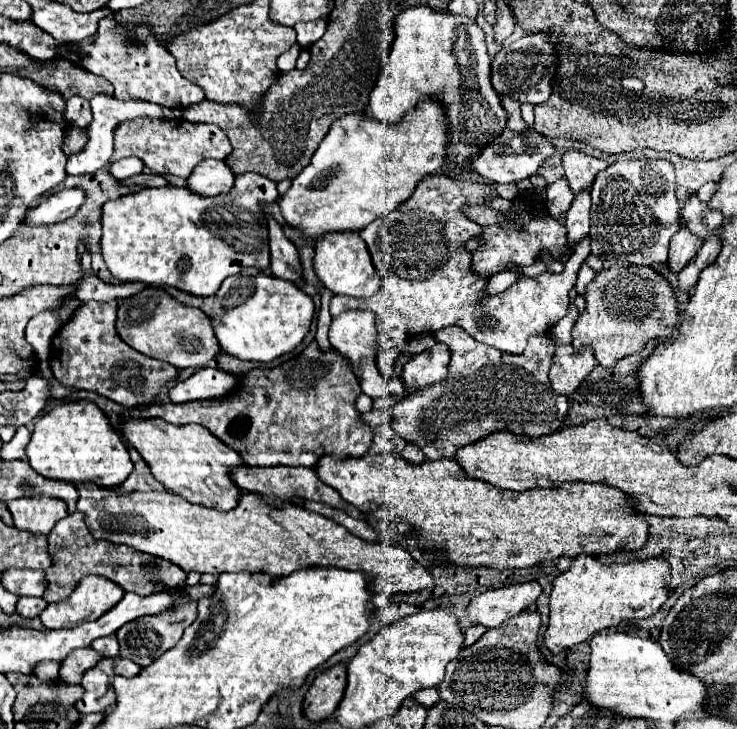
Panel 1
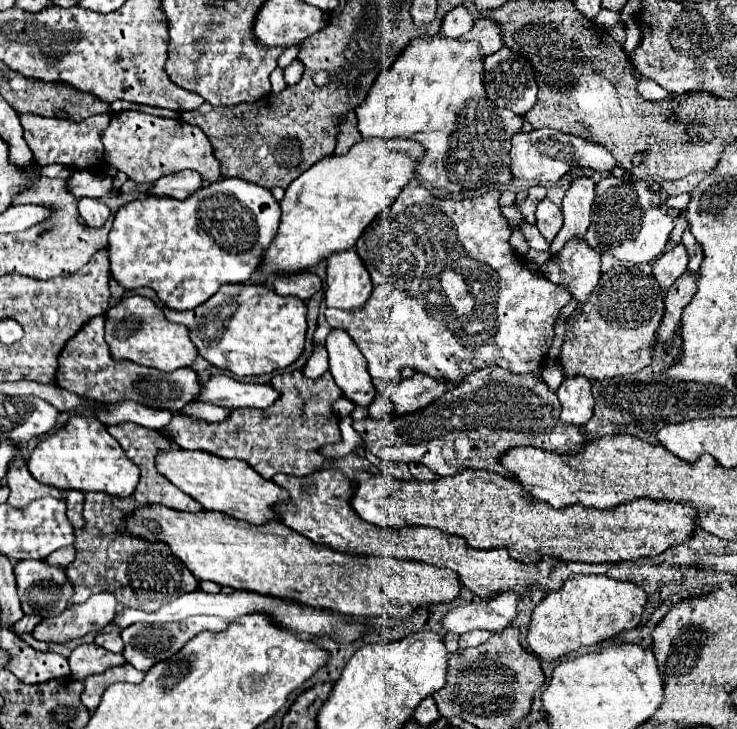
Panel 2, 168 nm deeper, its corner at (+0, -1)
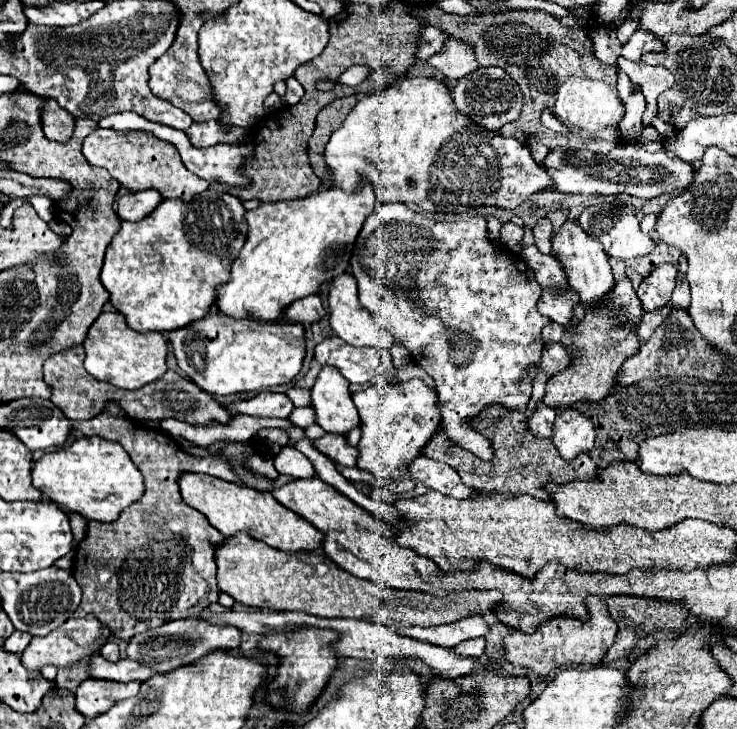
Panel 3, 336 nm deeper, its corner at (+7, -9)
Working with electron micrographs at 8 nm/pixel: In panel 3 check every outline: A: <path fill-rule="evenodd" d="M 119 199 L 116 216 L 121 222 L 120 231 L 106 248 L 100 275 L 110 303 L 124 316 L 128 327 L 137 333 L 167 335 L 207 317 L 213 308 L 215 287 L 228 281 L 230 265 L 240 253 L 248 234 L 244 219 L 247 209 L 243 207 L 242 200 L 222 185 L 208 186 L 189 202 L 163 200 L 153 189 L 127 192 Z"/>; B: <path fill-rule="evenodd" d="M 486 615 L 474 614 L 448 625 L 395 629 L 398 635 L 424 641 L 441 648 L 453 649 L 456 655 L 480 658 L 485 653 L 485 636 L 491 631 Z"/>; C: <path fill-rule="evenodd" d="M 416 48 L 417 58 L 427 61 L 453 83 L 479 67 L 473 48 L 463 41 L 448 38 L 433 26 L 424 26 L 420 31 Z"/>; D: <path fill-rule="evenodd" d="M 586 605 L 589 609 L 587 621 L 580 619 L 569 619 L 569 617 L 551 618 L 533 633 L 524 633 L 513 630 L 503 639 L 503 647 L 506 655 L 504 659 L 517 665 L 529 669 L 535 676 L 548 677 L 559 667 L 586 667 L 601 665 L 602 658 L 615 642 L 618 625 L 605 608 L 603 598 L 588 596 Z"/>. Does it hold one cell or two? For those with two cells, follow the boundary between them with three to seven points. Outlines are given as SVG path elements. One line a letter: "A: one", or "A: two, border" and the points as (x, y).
A: two, border (162, 199), (150, 212), (139, 220), (124, 220), (121, 222)
B: two, border (484, 637), (480, 636), (463, 640), (452, 648)
C: two, border (448, 38), (441, 46), (441, 49), (426, 60)
D: one

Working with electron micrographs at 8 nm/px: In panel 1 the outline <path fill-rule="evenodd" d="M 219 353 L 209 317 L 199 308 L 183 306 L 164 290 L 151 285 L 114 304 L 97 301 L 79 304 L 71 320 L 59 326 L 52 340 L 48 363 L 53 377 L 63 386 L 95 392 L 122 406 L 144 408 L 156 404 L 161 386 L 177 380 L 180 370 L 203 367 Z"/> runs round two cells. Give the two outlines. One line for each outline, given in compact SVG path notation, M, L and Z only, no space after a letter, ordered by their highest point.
M151 285L135 296L117 303L115 330L128 347L140 354L183 370L203 367L220 353L209 317L199 308L183 306L164 290Z
M117 302L79 304L78 311L66 324L59 326L52 340L48 359L51 373L63 386L95 392L122 406L155 405L161 386L177 380L180 370L128 347L115 330L117 310Z

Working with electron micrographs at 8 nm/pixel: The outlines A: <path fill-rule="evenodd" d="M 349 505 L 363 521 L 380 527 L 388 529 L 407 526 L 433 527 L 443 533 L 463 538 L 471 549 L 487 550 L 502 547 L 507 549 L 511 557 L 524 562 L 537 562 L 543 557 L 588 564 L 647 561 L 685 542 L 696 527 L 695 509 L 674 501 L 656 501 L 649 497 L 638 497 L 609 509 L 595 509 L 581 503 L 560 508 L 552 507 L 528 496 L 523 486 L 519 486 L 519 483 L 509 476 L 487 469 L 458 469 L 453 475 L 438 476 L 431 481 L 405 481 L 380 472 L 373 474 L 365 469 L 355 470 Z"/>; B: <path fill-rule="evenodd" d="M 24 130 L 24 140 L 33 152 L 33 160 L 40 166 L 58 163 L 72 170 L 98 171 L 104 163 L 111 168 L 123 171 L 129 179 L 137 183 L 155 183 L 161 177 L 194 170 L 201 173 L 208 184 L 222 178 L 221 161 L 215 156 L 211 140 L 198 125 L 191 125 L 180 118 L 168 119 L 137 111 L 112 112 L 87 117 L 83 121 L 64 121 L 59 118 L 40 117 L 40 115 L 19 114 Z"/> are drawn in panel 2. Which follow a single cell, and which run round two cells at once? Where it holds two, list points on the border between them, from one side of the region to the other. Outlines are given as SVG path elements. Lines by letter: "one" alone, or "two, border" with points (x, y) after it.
A: one
B: two, border (111, 114), (109, 122), (101, 131), (103, 163)

